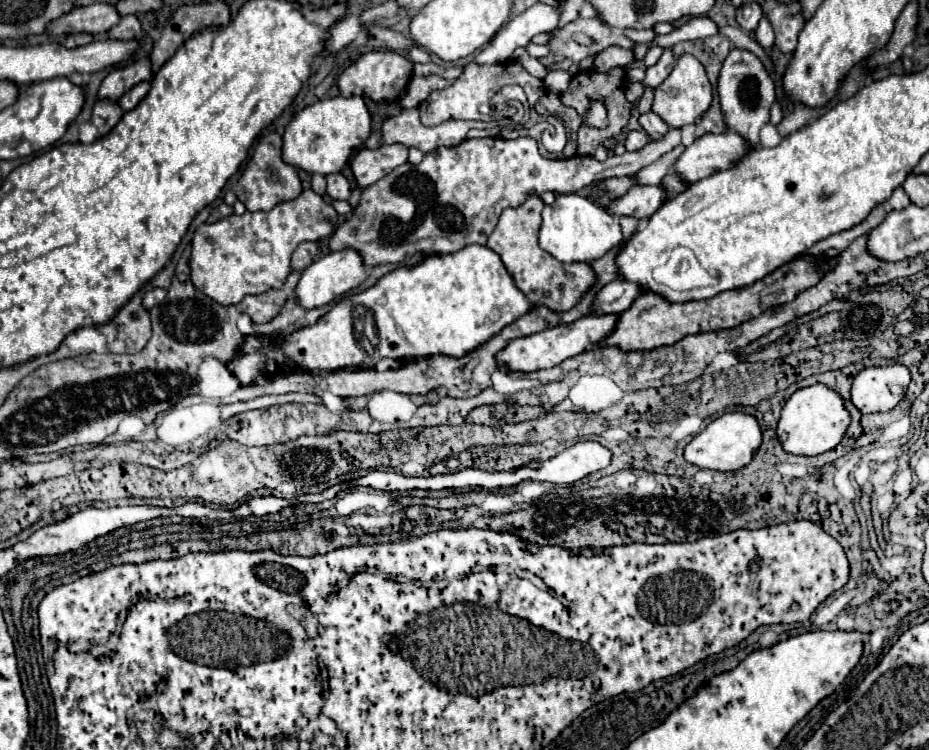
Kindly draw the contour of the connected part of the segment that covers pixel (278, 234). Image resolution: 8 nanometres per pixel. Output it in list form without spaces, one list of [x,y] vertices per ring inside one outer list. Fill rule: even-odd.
[[[304,189],[300,197],[284,201],[270,211],[230,215],[216,223],[202,223],[192,237],[190,279],[210,299],[220,305],[238,305],[246,295],[260,295],[270,289],[280,289],[290,273],[290,257],[302,241],[330,237],[338,225],[338,213],[326,209],[328,203]],[[258,243],[268,243],[268,251]]]

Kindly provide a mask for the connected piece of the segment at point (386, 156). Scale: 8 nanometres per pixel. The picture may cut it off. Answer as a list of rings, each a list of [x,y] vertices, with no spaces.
[[[382,145],[378,149],[360,149],[352,159],[352,171],[358,187],[366,189],[406,161],[406,145]]]

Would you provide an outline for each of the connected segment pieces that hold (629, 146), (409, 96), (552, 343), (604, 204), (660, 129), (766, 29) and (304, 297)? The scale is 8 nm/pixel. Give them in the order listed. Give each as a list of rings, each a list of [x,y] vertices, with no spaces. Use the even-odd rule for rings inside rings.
[[[630,131],[628,137],[626,137],[626,151],[638,151],[642,149],[646,143],[648,143],[648,135],[644,131]]]
[[[412,77],[406,89],[406,95],[400,99],[402,107],[418,107],[420,101],[424,101],[424,97],[428,97],[432,91],[444,89],[447,85],[446,79],[443,77]]]
[[[590,313],[590,315],[578,319],[570,325],[558,325],[558,327],[552,327],[552,329],[546,329],[546,331],[540,331],[540,333],[534,333],[534,335],[528,335],[528,337],[514,339],[514,341],[508,343],[506,349],[502,349],[498,353],[498,359],[510,371],[532,373],[532,371],[538,371],[538,369],[548,369],[548,367],[560,365],[564,359],[580,355],[580,353],[588,351],[590,347],[598,345],[600,341],[604,341],[614,331],[616,323],[618,323],[618,315],[614,315],[614,313],[606,313],[606,315]]]
[[[610,177],[610,179],[604,179],[604,181],[598,181],[592,191],[590,191],[590,197],[592,201],[602,207],[602,209],[610,209],[612,201],[616,201],[618,197],[626,195],[628,189],[632,189],[636,185],[636,177]]]
[[[652,111],[640,115],[640,117],[638,117],[638,123],[640,123],[642,129],[650,135],[650,139],[660,139],[660,137],[664,137],[664,133],[670,129],[670,127],[668,127],[656,113],[652,113]]]
[[[762,15],[758,27],[756,27],[756,41],[764,47],[764,49],[770,49],[774,45],[774,31],[772,31],[772,25],[768,21],[766,15]]]
[[[346,247],[342,251],[332,251],[302,271],[300,283],[296,287],[296,299],[306,309],[322,307],[322,305],[338,299],[340,295],[348,293],[350,289],[358,287],[360,283],[364,283],[364,279],[366,279],[366,265],[364,265],[362,255],[356,249]]]

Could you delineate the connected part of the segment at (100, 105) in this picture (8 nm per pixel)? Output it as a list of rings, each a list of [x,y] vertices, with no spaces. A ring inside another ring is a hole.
[[[100,99],[92,111],[92,123],[98,127],[100,135],[106,135],[120,121],[122,115],[124,115],[124,111],[120,109],[118,103],[114,103],[110,99]]]

